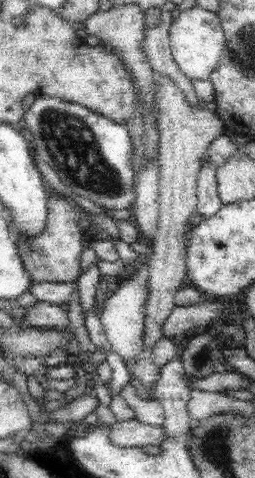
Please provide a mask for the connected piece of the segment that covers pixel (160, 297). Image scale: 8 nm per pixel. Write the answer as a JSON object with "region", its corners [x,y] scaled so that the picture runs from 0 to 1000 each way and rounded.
{"region":[[[647,157],[608,161],[620,169],[616,213],[627,230],[624,270],[624,464],[600,500],[600,527],[584,542],[584,575],[576,590],[573,672],[561,690],[565,738],[506,772],[514,785],[553,797],[565,810],[588,810],[596,797],[620,797],[627,770],[604,764],[588,743],[600,724],[631,711],[635,676],[682,646],[682,623],[733,592],[729,536],[733,515],[722,487],[733,464],[765,450],[773,435],[773,370],[788,356],[792,320],[808,318],[824,297],[847,287],[882,282],[886,264],[847,234],[824,234],[796,220],[749,222],[725,197],[698,186]]]}

